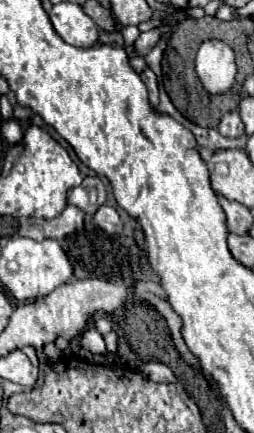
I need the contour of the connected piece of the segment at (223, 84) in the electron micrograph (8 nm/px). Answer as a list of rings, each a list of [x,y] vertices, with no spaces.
[[[204,41],[196,55],[196,73],[208,93],[228,93],[236,77],[234,51],[222,41]]]

